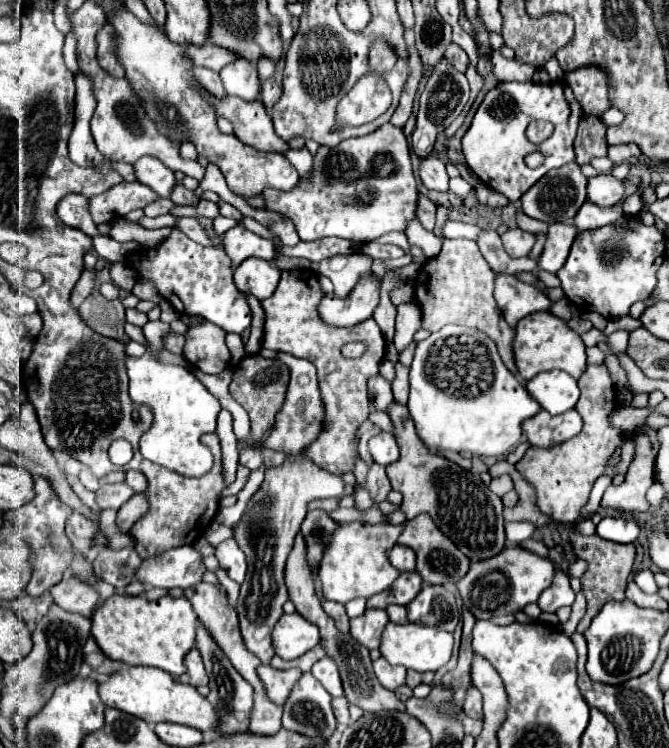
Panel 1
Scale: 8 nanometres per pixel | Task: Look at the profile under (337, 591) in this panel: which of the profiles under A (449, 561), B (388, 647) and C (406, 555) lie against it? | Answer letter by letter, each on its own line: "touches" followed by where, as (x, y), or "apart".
A: touches (399, 534)
B: apart
C: touches (391, 562)

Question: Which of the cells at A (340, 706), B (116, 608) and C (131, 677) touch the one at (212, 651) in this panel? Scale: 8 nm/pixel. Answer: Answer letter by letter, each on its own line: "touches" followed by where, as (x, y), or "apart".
A: apart
B: touches (195, 635)
C: touches (215, 713)

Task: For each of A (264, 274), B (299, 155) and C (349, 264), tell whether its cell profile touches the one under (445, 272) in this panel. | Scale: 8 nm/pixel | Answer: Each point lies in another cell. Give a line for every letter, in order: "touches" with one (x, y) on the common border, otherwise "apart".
A: apart
B: apart
C: apart

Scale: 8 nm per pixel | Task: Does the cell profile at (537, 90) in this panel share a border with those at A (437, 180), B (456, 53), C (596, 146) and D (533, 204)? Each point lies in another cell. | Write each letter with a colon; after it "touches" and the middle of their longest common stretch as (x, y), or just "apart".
A: apart
B: apart
C: touches (575, 138)
D: touches (541, 178)

